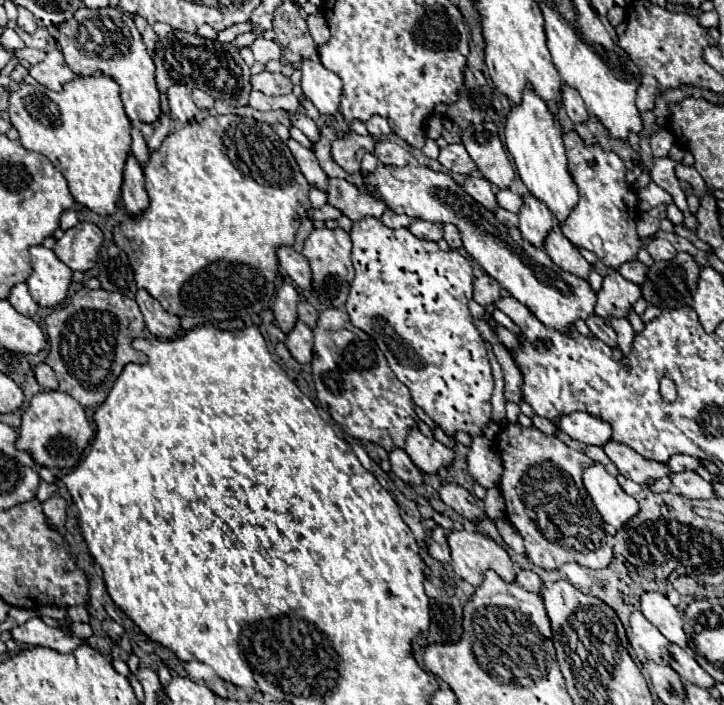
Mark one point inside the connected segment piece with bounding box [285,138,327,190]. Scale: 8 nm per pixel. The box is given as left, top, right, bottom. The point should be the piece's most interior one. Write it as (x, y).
(305, 158)

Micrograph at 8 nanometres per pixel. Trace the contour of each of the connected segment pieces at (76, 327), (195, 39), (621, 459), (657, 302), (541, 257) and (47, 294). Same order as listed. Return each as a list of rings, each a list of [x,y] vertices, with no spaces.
[[[81,288],[67,300],[67,304],[45,318],[45,328],[49,336],[45,364],[57,374],[59,390],[73,396],[81,406],[103,404],[125,364],[147,362],[143,352],[131,348],[131,342],[145,328],[139,306],[135,300],[119,292]]]
[[[173,30],[169,38],[157,42],[157,48],[153,52],[153,62],[157,66],[155,78],[161,94],[173,84],[185,84],[189,88],[201,88],[203,92],[211,94],[217,100],[227,102],[233,108],[249,106],[249,92],[253,92],[251,70],[233,42],[207,40],[191,32]]]
[[[607,442],[603,446],[605,454],[609,456],[609,460],[617,466],[619,474],[623,474],[625,478],[637,482],[637,484],[645,484],[649,478],[663,478],[673,474],[671,468],[667,464],[659,464],[659,462],[651,462],[641,458],[637,452],[633,452],[629,446],[625,444],[617,444],[617,442]]]
[[[679,252],[673,260],[667,262],[655,262],[649,268],[647,280],[641,284],[643,298],[661,310],[665,308],[679,308],[679,306],[691,306],[693,304],[693,292],[697,290],[697,280],[699,280],[699,266],[693,260],[691,254]]]
[[[379,164],[373,172],[363,174],[363,182],[371,186],[367,194],[377,200],[385,200],[387,208],[397,214],[407,214],[411,218],[429,220],[435,224],[455,224],[461,232],[463,246],[467,254],[493,278],[497,280],[511,296],[525,304],[545,326],[567,332],[567,328],[577,318],[587,318],[593,314],[595,292],[587,280],[573,276],[559,268],[543,248],[537,248],[523,240],[517,228],[507,228],[501,224],[495,214],[487,208],[481,208],[451,176],[433,172],[427,166],[403,166],[401,178],[395,166]]]
[[[43,246],[29,248],[31,276],[27,278],[29,294],[39,306],[57,306],[65,300],[71,284],[71,270],[55,256],[53,250]]]

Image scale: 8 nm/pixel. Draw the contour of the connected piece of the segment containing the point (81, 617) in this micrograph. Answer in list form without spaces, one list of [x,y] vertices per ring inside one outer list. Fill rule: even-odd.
[[[83,604],[67,608],[67,616],[69,616],[69,620],[79,620],[79,622],[89,622],[89,612],[87,612],[87,606],[83,606]]]

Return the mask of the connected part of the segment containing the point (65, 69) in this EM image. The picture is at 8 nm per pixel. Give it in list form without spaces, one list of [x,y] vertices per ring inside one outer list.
[[[49,50],[45,60],[31,66],[29,74],[43,86],[51,90],[61,90],[65,82],[75,78],[75,72],[67,66],[63,54],[59,50]]]

